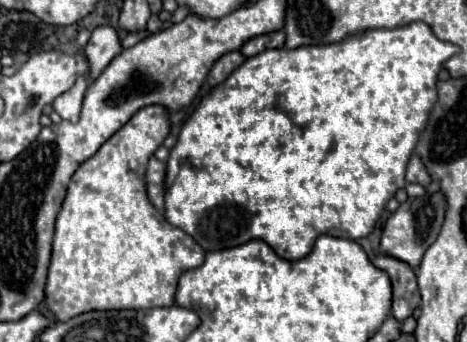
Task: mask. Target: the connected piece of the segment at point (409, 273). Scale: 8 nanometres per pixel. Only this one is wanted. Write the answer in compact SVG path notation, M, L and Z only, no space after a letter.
M378 255L372 263L388 273L392 281L392 317L404 321L412 315L420 301L416 273L406 263L400 263L398 259L392 259L388 255Z

